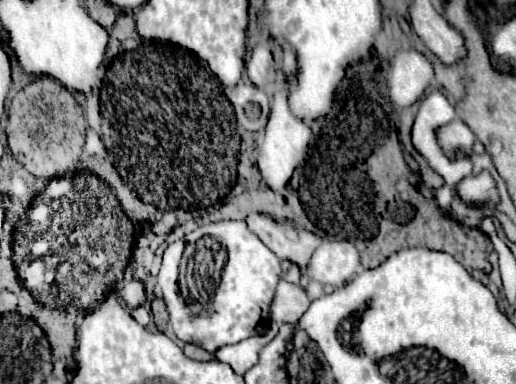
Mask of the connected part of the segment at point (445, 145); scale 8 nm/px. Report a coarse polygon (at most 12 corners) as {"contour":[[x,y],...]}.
{"contour":[[459,119],[435,137],[451,159],[459,151],[473,155],[475,135]]}

